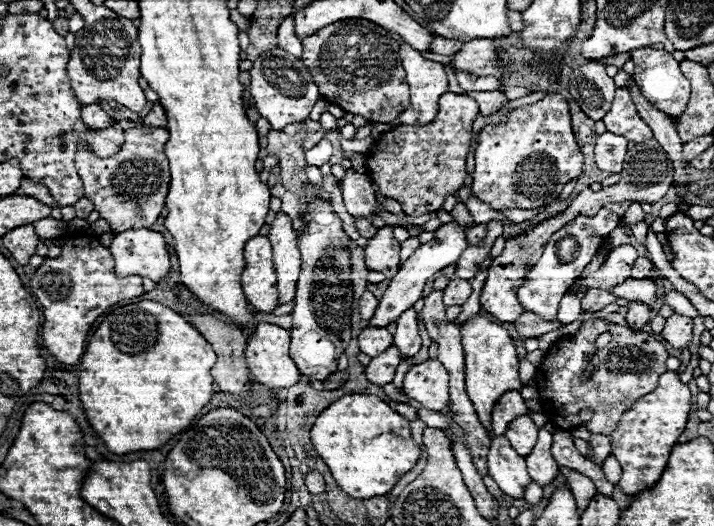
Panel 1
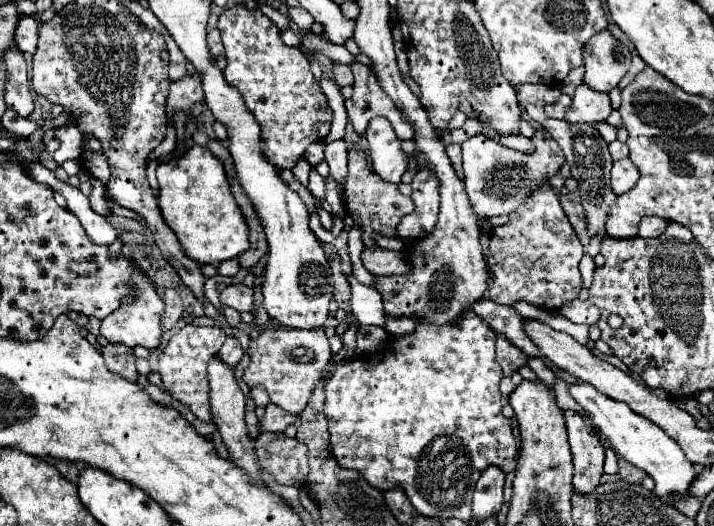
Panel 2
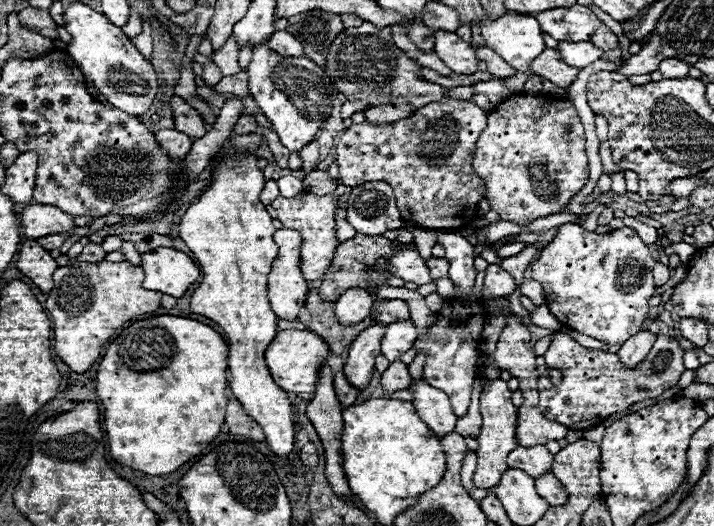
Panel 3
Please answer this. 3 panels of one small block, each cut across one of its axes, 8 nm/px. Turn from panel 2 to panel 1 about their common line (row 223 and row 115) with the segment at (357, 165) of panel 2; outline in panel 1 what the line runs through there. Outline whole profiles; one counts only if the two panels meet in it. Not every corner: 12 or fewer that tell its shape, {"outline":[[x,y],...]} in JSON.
{"outline":[[346,18],[302,38],[328,102],[374,124],[410,108],[390,32]]}

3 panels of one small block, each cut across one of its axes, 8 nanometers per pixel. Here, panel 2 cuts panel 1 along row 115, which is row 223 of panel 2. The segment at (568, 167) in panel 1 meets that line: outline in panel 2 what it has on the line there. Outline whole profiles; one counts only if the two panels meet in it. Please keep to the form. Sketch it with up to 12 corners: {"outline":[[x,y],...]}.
{"outline":[[554,188],[492,230],[486,298],[558,310],[584,246]]}

